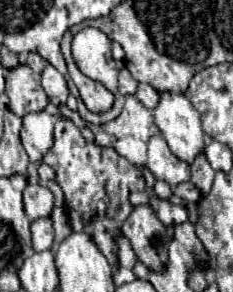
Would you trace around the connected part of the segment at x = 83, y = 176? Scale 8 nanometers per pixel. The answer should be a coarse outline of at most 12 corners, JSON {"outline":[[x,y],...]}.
{"outline":[[57,112],[43,162],[65,194],[71,230],[117,272],[117,240],[145,190],[113,146],[87,142]]}

